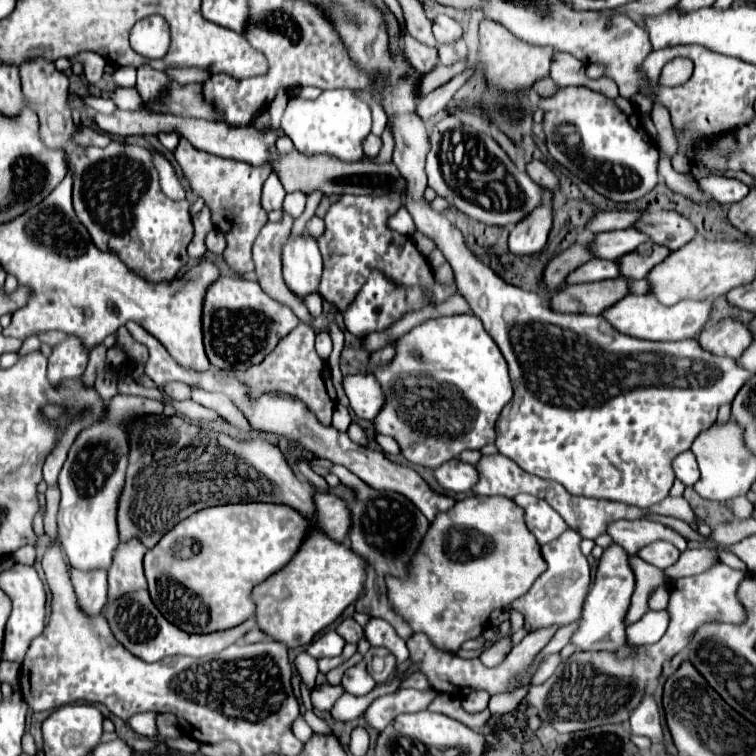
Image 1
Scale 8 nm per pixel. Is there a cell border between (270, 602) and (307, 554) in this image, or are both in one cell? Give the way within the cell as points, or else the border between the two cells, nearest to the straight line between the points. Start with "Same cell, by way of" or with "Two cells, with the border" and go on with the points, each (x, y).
Same cell, by way of (280, 578)

